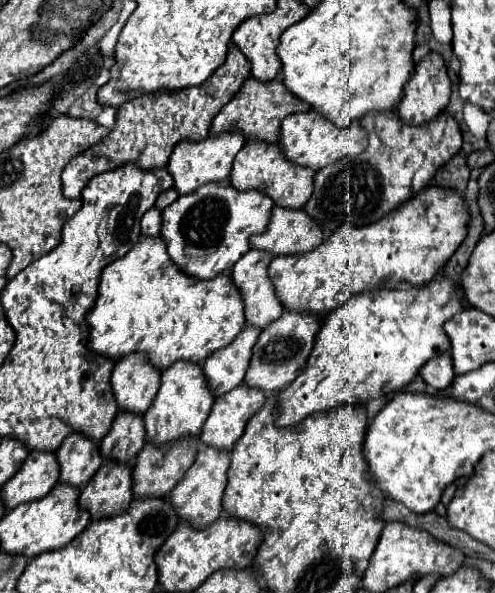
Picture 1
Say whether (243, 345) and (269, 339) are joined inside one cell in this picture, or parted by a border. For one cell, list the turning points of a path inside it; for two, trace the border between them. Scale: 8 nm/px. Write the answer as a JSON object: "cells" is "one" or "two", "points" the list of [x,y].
{"cells":"two","points":[[243,384],[245,375],[247,374],[250,365],[253,347],[257,342],[258,336],[260,335],[260,330]]}

